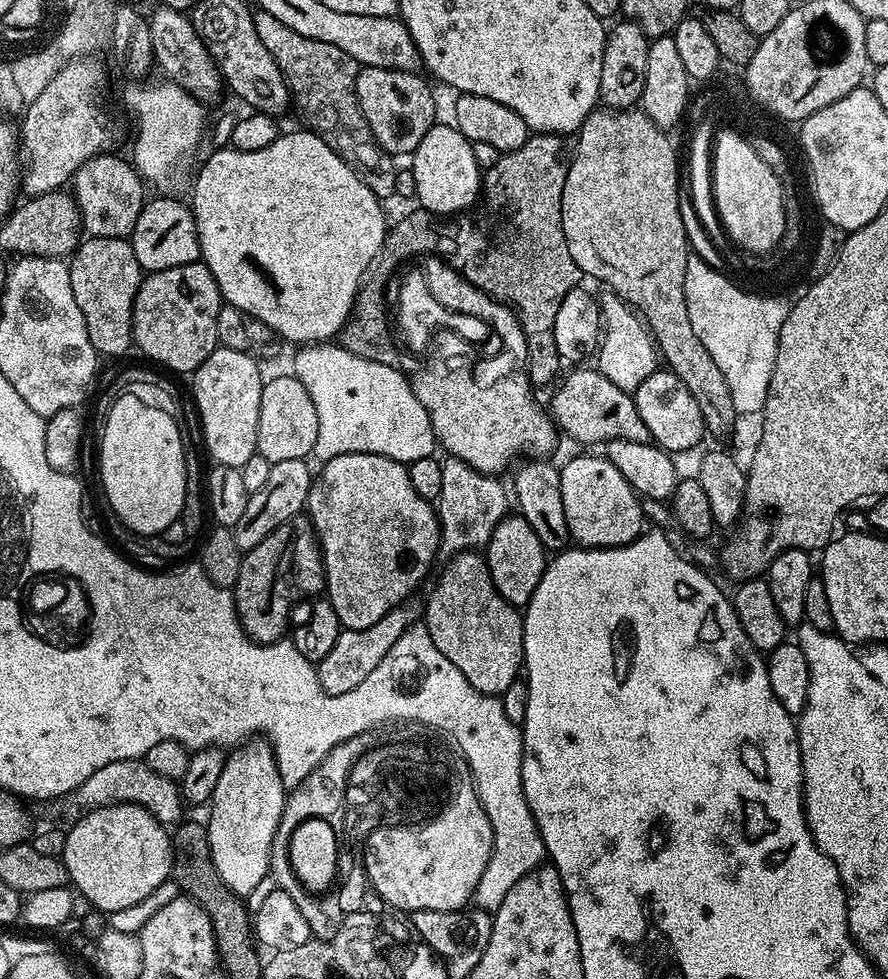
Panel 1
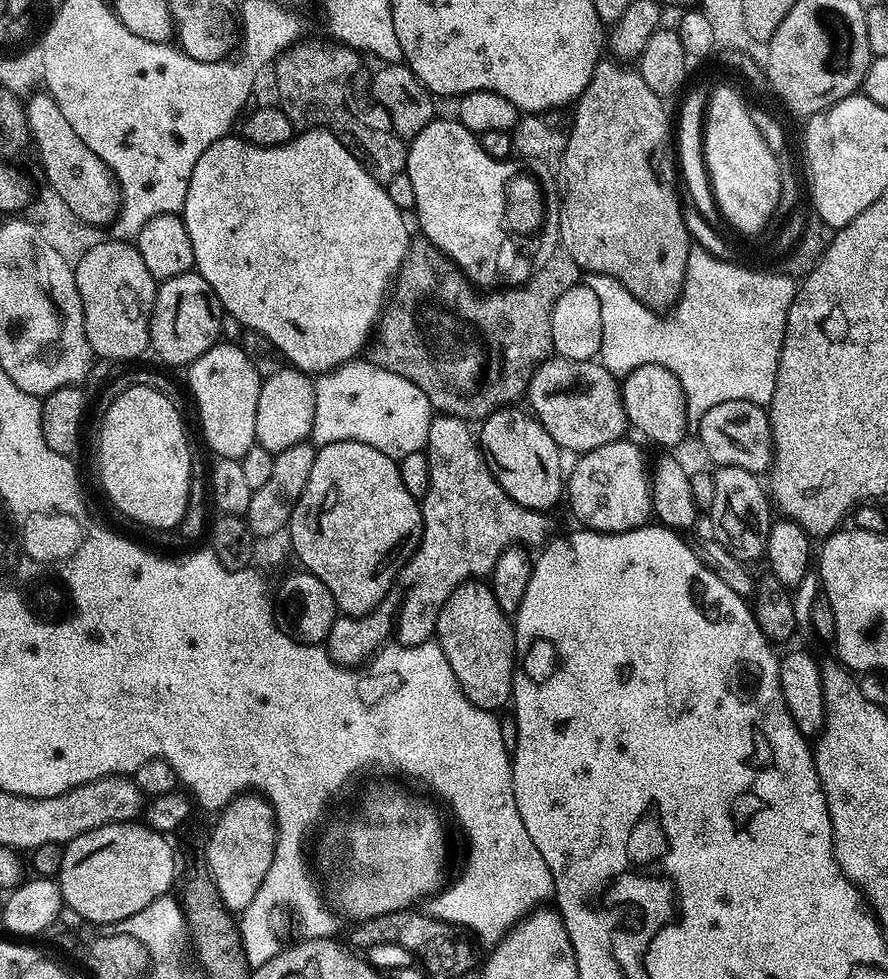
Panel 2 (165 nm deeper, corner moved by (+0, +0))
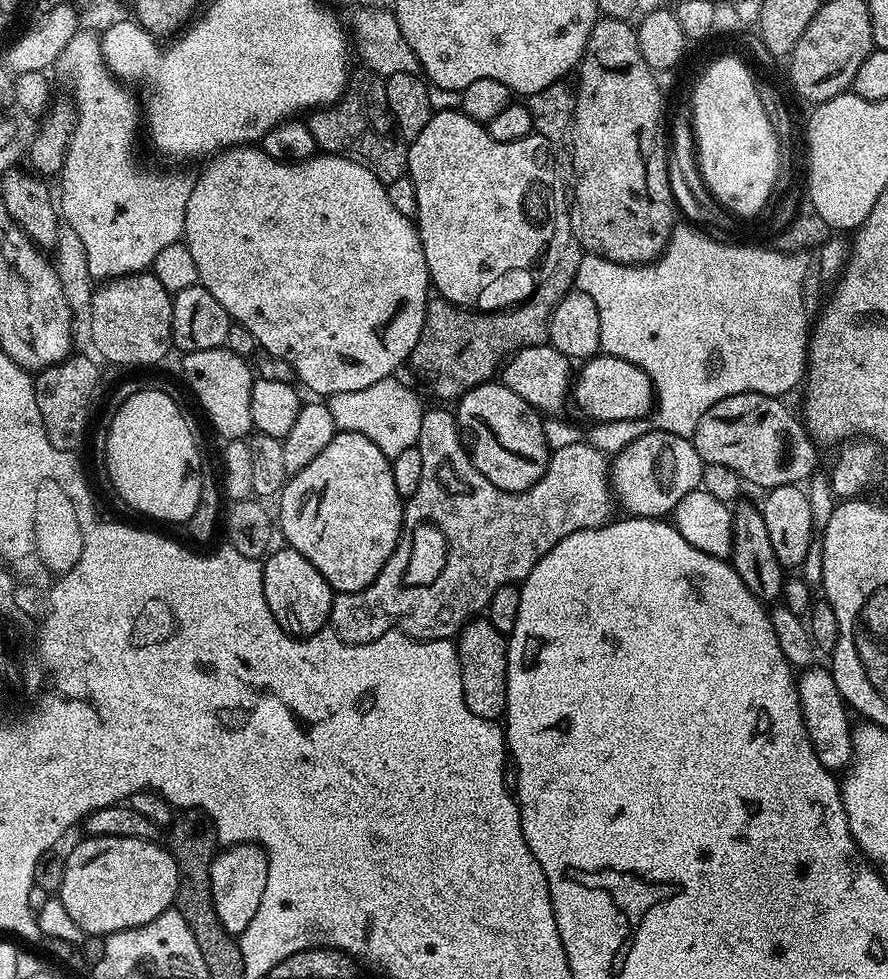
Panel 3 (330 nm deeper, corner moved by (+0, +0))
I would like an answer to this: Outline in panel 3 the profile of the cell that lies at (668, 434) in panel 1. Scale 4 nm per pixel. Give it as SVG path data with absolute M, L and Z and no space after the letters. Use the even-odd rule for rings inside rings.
M597 354L583 361L581 368L584 369L574 376L574 404L576 400L577 406L595 422L639 420L653 411L652 380L638 366L617 356Z

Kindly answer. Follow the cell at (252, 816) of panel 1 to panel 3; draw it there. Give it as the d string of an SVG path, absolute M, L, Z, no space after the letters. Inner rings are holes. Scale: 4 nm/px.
M233 844L217 851L212 857L210 866L210 886L212 887L212 897L214 898L214 910L218 914L218 922L232 936L239 937L240 933L250 926L254 919L254 913L258 911L258 906L262 903L262 893L266 891L266 874L268 873L268 856L259 844Z

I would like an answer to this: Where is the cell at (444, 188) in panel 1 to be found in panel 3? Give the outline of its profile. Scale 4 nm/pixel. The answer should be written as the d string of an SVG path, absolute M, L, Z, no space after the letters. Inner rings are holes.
M453 110L450 112L433 111L430 122L426 122L422 134L418 134L418 138L411 140L407 149L408 171L406 174L414 182L414 190L418 190L418 214L414 220L418 225L420 245L426 254L431 287L439 299L448 300L458 308L471 309L476 305L476 292L480 292L480 288L484 288L484 284L488 284L492 276L500 276L504 268L520 268L520 264L528 264L528 260L536 256L536 244L540 244L540 240L536 240L536 232L532 232L532 228L524 224L524 216L520 216L520 196L524 196L524 188L528 188L528 180L536 176L536 164L540 164L540 144L536 144L535 134L518 142L494 142L494 138L490 138L485 125L478 123L477 120L471 120L462 111Z

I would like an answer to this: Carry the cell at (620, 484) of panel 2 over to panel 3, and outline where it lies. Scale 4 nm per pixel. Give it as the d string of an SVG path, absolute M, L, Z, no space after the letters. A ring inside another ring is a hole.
M645 430L634 442L626 445L621 452L615 453L610 460L610 483L612 494L617 505L625 508L632 518L664 518L675 513L678 502L686 498L686 494L697 491L701 487L700 479L704 473L705 463L687 436L670 434L659 430Z

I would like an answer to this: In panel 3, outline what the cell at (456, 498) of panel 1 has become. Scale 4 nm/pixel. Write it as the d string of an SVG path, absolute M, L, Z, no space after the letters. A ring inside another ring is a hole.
M429 407L425 411L418 447L422 454L422 482L418 482L416 493L407 497L404 505L404 526L400 530L396 549L392 551L386 566L382 566L378 578L370 586L366 586L360 592L337 592L333 595L332 609L328 615L330 628L336 633L339 640L345 640L348 644L369 644L396 629L403 632L405 636L412 637L413 640L447 640L455 637L469 620L479 617L487 609L490 598L494 598L494 594L499 588L507 584L519 585L528 577L530 570L534 570L536 563L546 554L550 554L550 550L554 550L554 546L558 546L558 542L562 542L562 538L582 530L602 527L603 524L609 523L611 516L608 515L611 514L612 508L614 509L614 497L610 483L610 460L605 453L596 449L595 444L566 442L561 448L555 449L549 455L548 465L542 478L538 478L538 482L534 482L534 486L530 486L524 492L502 490L498 486L494 486L494 482L490 482L490 478L486 478L476 469L474 462L468 456L468 449L465 448L464 441L460 439L460 428L456 425L455 415L449 409L447 412L444 408Z

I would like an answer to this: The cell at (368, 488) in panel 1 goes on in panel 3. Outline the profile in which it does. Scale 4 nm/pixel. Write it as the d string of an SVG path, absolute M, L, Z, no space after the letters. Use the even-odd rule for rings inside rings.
M337 431L336 436L326 446L326 450L322 450L322 454L318 454L318 458L314 458L314 462L310 462L301 472L295 473L288 483L284 485L284 491L280 493L278 503L280 503L278 528L279 531L280 528L284 531L284 536L288 539L285 540L287 547L298 550L298 554L302 554L302 558L306 558L306 562L310 562L314 566L314 570L318 570L318 574L322 574L322 578L326 578L326 582L332 587L333 593L360 592L366 586L370 586L376 581L382 566L386 566L390 554L396 549L400 530L404 526L405 501L398 494L396 487L394 487L392 461L386 454L382 454L382 450L378 450L378 446L374 446L374 442L370 442L370 438L366 438L357 432Z

